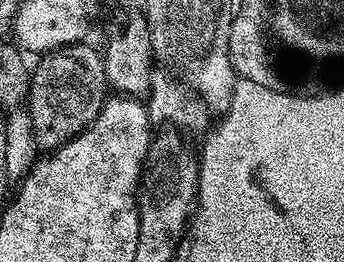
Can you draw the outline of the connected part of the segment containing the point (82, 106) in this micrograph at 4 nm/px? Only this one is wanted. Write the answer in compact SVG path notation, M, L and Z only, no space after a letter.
M87 43L65 45L37 58L26 100L33 137L39 150L53 151L80 134L94 121L108 97L105 59Z

